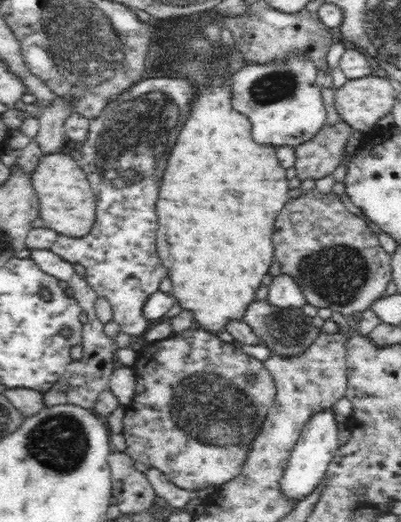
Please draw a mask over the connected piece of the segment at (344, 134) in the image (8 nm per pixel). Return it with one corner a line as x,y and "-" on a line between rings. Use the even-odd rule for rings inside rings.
337,121
334,124
324,123
316,134
313,134
308,140
297,144
293,147
294,156
294,172
295,177
300,181
318,180
324,178
336,170
343,160
343,151
350,136
350,132
354,130
345,122

